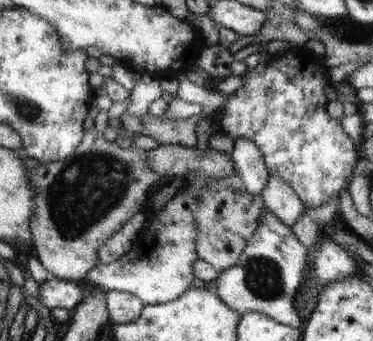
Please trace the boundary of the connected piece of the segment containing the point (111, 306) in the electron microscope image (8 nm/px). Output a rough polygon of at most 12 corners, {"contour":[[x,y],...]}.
{"contour":[[105,291],[110,323],[130,324],[143,301],[124,291]]}

